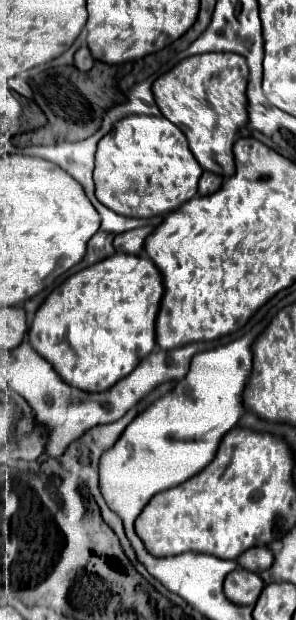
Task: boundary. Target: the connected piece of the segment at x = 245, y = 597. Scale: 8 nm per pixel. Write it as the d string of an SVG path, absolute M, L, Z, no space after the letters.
M236 568L226 576L224 594L234 604L256 604L260 592L264 590L264 582L258 574L248 572L244 568Z

